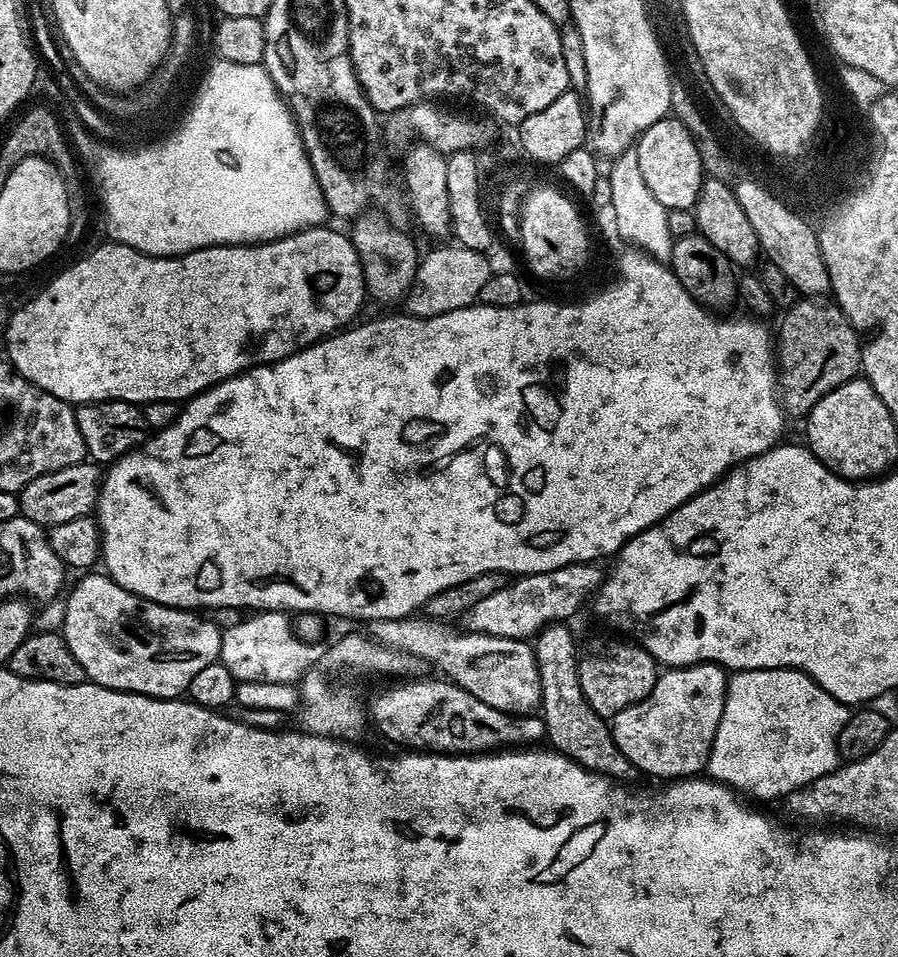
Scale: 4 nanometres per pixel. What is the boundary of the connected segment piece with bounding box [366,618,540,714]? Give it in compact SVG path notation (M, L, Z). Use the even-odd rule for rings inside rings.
M405 618L402 620L369 620L366 624L367 635L387 648L410 654L425 665L437 664L443 675L459 688L466 689L478 702L494 706L494 710L509 714L532 714L540 707L540 675L536 665L536 654L528 640L511 640L505 636L486 636L482 632L451 632L441 621L431 618Z

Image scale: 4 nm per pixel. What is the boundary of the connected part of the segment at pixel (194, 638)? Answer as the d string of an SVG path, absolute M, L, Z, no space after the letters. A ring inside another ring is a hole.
M92 570L71 585L72 593L66 596L64 624L59 633L66 646L78 658L88 680L113 688L119 692L136 692L140 696L153 696L159 700L175 700L183 697L190 686L190 678L198 670L217 663L220 659L221 627L215 619L203 620L203 615L183 608L167 608L155 604L114 582L111 576L100 570Z

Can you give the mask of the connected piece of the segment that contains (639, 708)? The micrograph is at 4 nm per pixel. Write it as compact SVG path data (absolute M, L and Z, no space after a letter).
M690 664L686 668L668 668L656 677L654 690L646 700L626 706L617 716L611 717L612 737L622 754L639 768L641 773L664 778L692 778L705 771L711 744L722 719L726 702L729 673L719 664Z

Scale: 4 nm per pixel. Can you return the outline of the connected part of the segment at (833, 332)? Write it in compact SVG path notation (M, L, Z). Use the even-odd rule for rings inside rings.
M800 298L792 307L788 308L783 313L784 321L780 324L780 341L777 339L774 344L774 363L778 373L778 395L781 405L789 417L800 416L800 418L807 417L808 413L812 411L812 407L817 404L823 396L830 390L834 390L838 386L842 386L848 380L857 379L858 373L861 371L860 367L860 349L862 347L862 340L859 336L857 329L852 327L844 311L839 308L835 303L823 304L823 299L820 298Z

